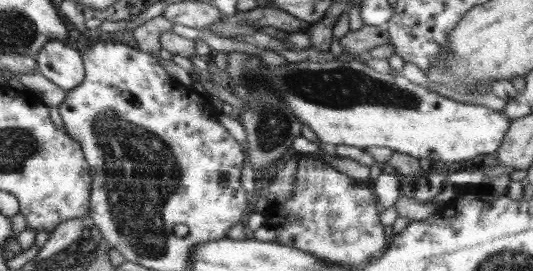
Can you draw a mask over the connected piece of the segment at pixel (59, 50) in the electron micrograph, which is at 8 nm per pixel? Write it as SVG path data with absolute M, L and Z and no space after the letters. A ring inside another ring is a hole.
M50 40L34 56L38 71L66 92L79 87L84 79L82 57L63 40Z

